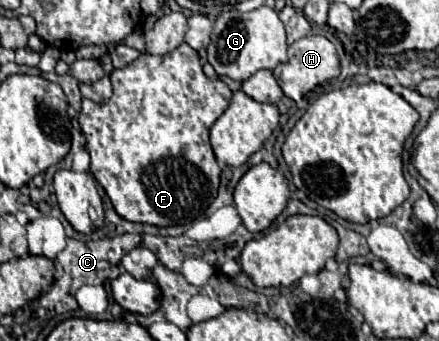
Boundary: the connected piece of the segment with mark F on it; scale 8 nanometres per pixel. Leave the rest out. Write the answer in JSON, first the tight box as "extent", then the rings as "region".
{"extent":[79,44,231,226],"region":[[[189,44],[177,46],[163,56],[139,54],[127,68],[111,74],[113,96],[105,104],[83,100],[79,116],[81,130],[91,154],[91,174],[105,188],[119,216],[129,222],[155,226],[191,224],[215,200],[219,188],[219,166],[209,144],[209,128],[231,102],[231,90],[223,80],[205,76],[197,52]]]}

